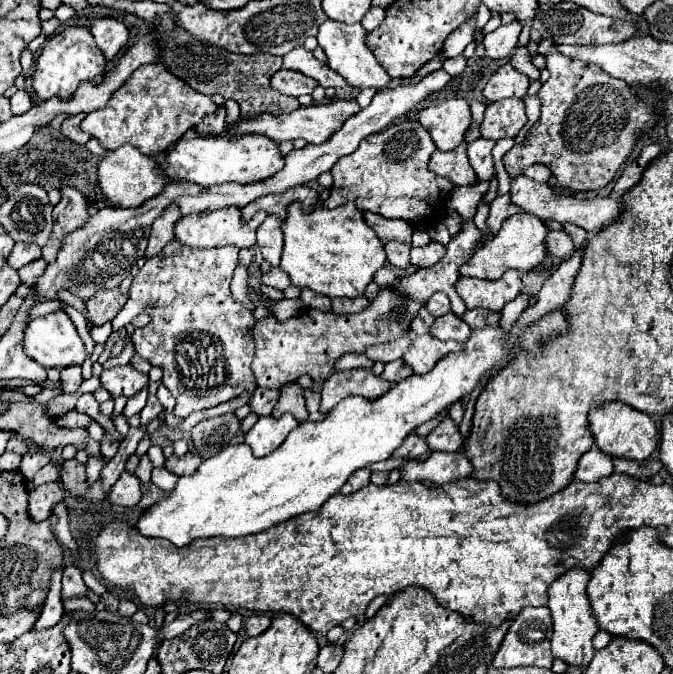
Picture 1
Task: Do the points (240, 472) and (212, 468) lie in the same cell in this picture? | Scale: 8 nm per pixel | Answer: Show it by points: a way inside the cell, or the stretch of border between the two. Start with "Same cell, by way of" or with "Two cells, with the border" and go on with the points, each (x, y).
Same cell, by way of (226, 471)

